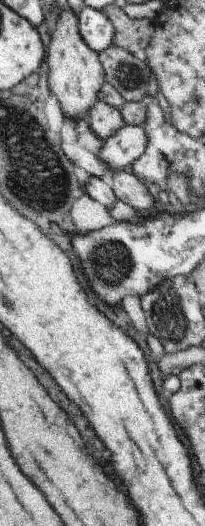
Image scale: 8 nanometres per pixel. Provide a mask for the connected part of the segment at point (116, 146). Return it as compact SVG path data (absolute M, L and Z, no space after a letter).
M125 124L114 136L104 140L99 157L113 170L131 169L134 161L145 153L147 144L143 126Z

